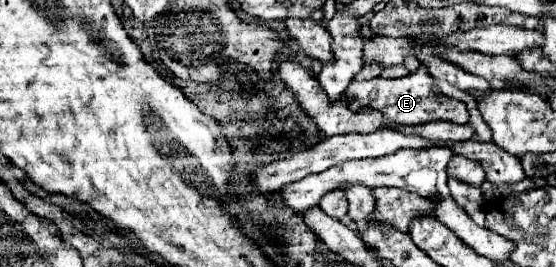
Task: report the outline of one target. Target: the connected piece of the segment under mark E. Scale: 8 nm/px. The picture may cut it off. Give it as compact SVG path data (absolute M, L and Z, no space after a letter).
M420 65L416 73L402 79L378 77L362 83L352 83L346 89L346 101L350 101L350 111L360 111L360 109L382 111L382 115L386 115L386 127L418 125L418 123L430 123L430 121L450 121L450 123L464 125L469 120L466 105L458 99L446 97L440 91L436 91L436 85L432 83L432 77L424 65Z

